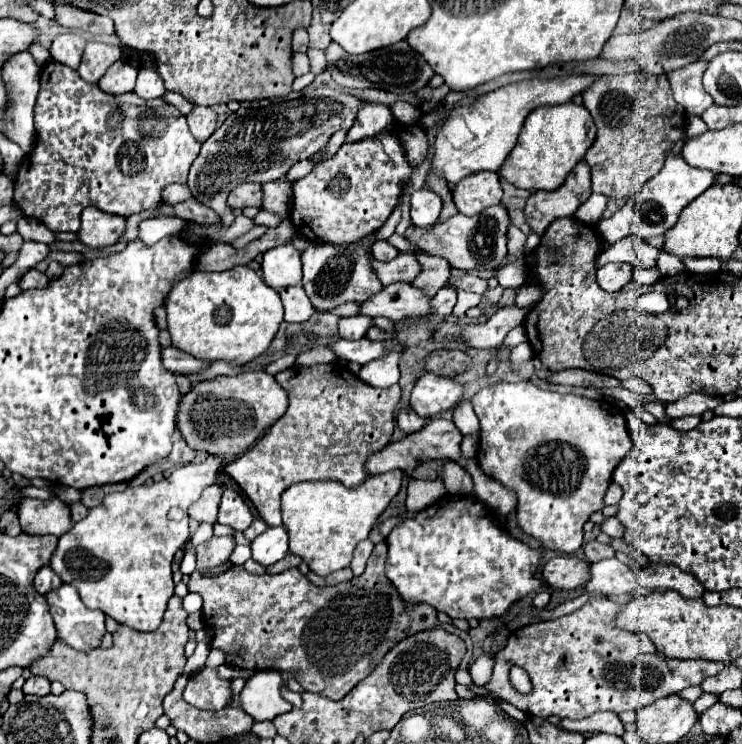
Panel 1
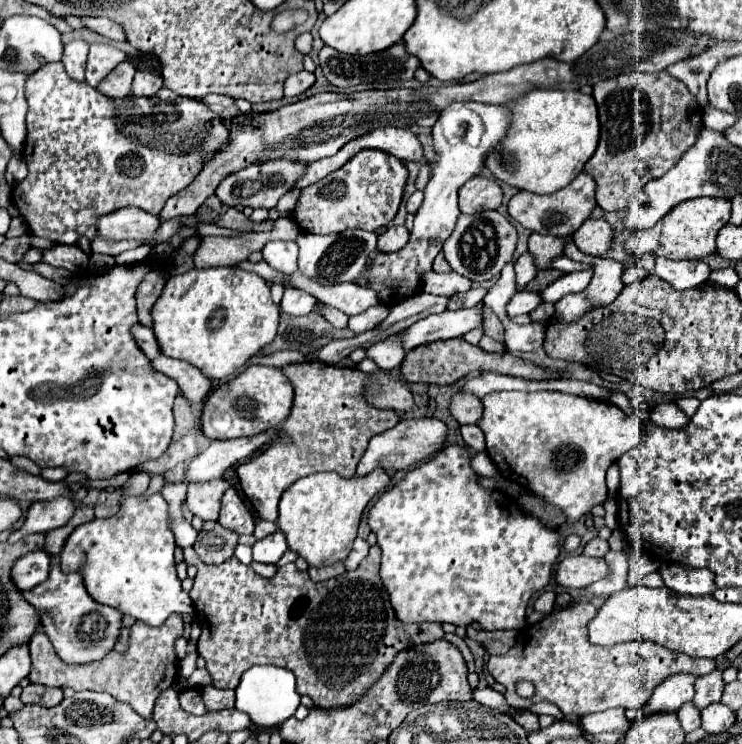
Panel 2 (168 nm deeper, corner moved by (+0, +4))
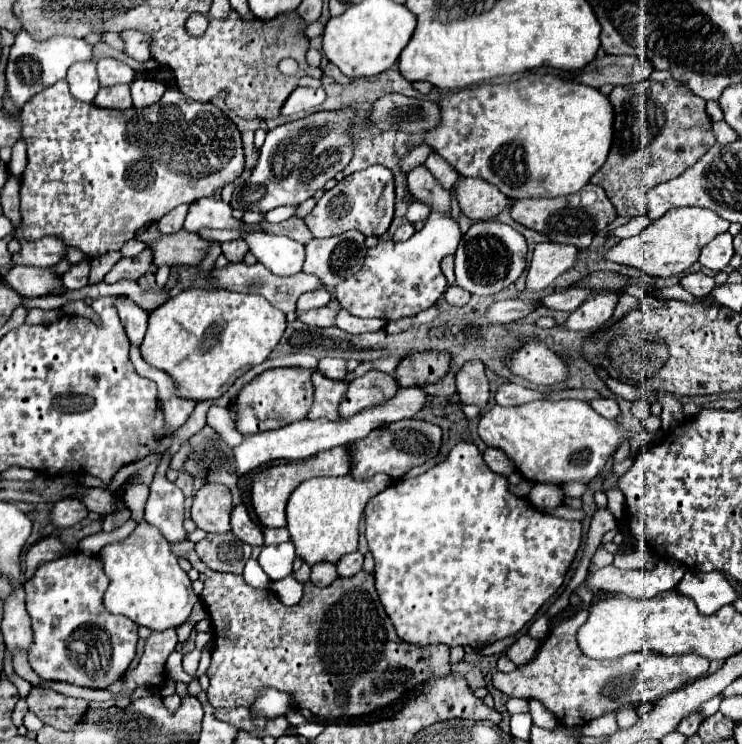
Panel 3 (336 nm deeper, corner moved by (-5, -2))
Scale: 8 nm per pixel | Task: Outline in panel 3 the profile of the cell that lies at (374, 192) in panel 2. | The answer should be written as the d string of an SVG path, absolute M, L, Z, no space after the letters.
M372 165L368 169L356 171L348 177L344 177L336 187L328 189L324 197L316 203L312 213L304 217L306 227L314 237L334 237L342 235L350 229L362 231L364 235L384 235L392 223L394 217L394 175L384 165Z

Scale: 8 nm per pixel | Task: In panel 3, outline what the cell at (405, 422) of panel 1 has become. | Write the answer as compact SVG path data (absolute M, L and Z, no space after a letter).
M368 371L366 375L356 377L350 383L348 393L340 403L340 415L348 419L368 407L382 405L384 401L392 399L392 395L396 395L398 389L400 385L392 375L382 371Z

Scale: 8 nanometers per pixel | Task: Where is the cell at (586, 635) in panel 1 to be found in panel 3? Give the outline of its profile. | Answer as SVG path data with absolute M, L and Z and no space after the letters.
M580 611L574 617L556 623L528 663L518 665L512 673L496 671L492 675L494 687L510 697L538 699L558 719L564 719L568 727L582 727L600 715L620 711L628 705L640 705L648 701L654 703L666 693L676 691L708 673L710 661L694 653L666 657L654 651L638 651L618 659L590 659L576 643L576 631L586 619L588 611Z

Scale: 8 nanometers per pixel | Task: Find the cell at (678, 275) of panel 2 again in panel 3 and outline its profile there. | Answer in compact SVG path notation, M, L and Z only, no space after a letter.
M696 271L696 273L686 273L686 275L680 279L680 285L682 285L686 291L690 291L692 295L696 295L696 297L704 297L704 295L708 295L708 293L712 291L712 287L716 287L714 279L708 277L708 275L704 275L704 273L700 273L700 271Z

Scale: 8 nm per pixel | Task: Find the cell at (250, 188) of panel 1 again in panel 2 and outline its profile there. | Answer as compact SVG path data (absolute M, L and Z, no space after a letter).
M271 159L265 163L251 163L245 169L231 173L227 179L223 179L215 191L215 195L227 203L229 207L235 205L249 205L253 209L263 207L263 209L273 209L279 201L281 195L285 195L287 191L291 191L291 187L305 175L309 163L301 163L301 161L289 161L289 159Z

